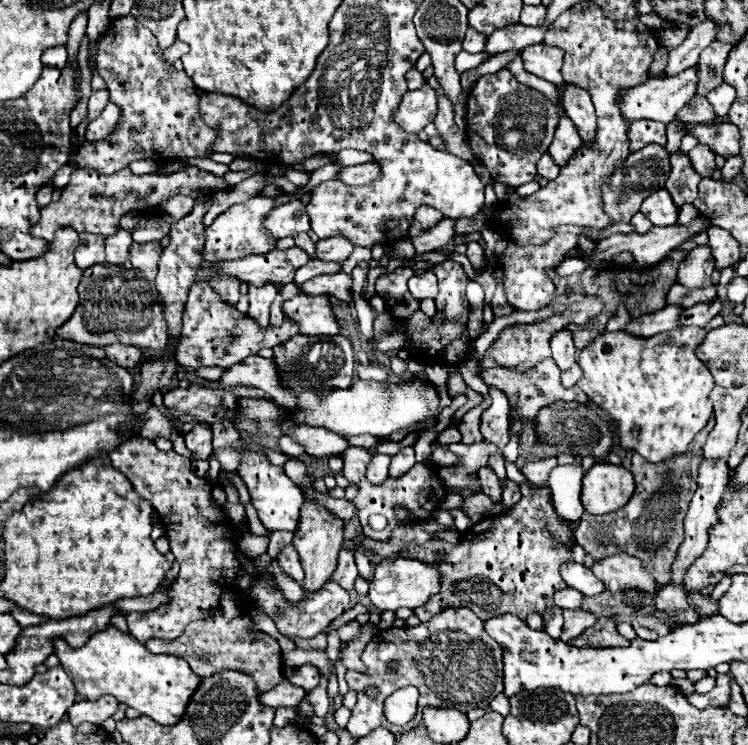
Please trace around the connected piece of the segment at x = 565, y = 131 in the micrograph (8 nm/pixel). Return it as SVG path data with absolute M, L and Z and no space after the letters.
M562 112L562 118L560 118L560 124L558 124L558 130L556 130L556 136L554 136L554 142L550 146L550 156L552 160L556 160L558 166L564 166L568 164L570 156L582 148L582 140L574 128L574 124L568 120L568 116Z

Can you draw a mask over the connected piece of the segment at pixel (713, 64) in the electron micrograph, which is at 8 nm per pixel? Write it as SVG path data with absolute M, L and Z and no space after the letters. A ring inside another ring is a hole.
M716 40L700 54L700 60L696 64L696 70L698 70L696 94L698 96L706 96L710 90L714 90L722 84L722 68L726 64L730 50L732 50L732 46Z

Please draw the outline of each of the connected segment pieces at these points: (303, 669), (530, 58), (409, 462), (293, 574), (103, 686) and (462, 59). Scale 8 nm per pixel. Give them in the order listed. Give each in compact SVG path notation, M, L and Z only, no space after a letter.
M304 664L304 666L298 666L292 670L292 678L290 682L296 684L296 686L302 686L304 690L312 690L318 686L320 682L320 674L318 674L318 668L314 664Z
M534 44L522 50L522 60L524 60L524 68L530 74L542 80L548 80L554 86L560 86L564 82L560 74L564 52L560 52L560 48L546 46L546 44Z
M406 446L406 448L402 448L396 456L392 456L388 476L402 476L402 474L408 472L414 464L416 464L416 460L414 460L414 448L412 448L412 446Z
M286 546L276 560L278 560L278 564L280 564L280 568L282 568L282 572L284 572L286 576L290 576L290 578L294 578L298 584L302 584L302 580L304 580L304 570L302 570L302 564L300 564L300 560L298 560L298 552L294 550L294 546Z
M112 626L96 632L78 650L64 644L64 640L56 640L54 648L60 658L60 666L72 676L80 696L96 700L104 694L112 694L122 704L150 716L162 726L180 722L192 692L196 692L196 684L200 684L200 678L188 668L186 660L170 654L152 654L144 644L136 642L136 638L122 634Z
M460 52L456 58L456 70L458 72L466 72L470 68L476 68L478 64L488 60L488 52L480 52L480 54L468 54L468 52Z

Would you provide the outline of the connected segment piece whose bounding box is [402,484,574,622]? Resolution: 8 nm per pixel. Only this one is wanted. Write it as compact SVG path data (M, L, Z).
M522 484L522 498L512 510L508 510L506 514L488 516L488 518L476 522L472 528L468 528L460 536L460 540L456 544L448 544L442 540L430 540L422 546L406 544L406 548L402 550L402 556L412 558L412 560L424 560L426 564L430 564L430 560L434 560L434 550L438 550L438 548L444 548L448 554L446 562L440 564L440 592L436 596L432 596L432 600L428 600L428 604L416 608L414 614L422 622L430 620L440 610L460 608L460 606L470 608L480 620L488 620L492 616L502 616L508 612L520 616L522 620L530 612L542 614L552 604L554 592L558 592L566 586L566 582L560 576L560 564L564 560L572 560L570 550L574 546L572 526L568 522L564 522L562 518L558 518L550 498L552 498L552 494L550 494L548 486L538 488L532 484Z

